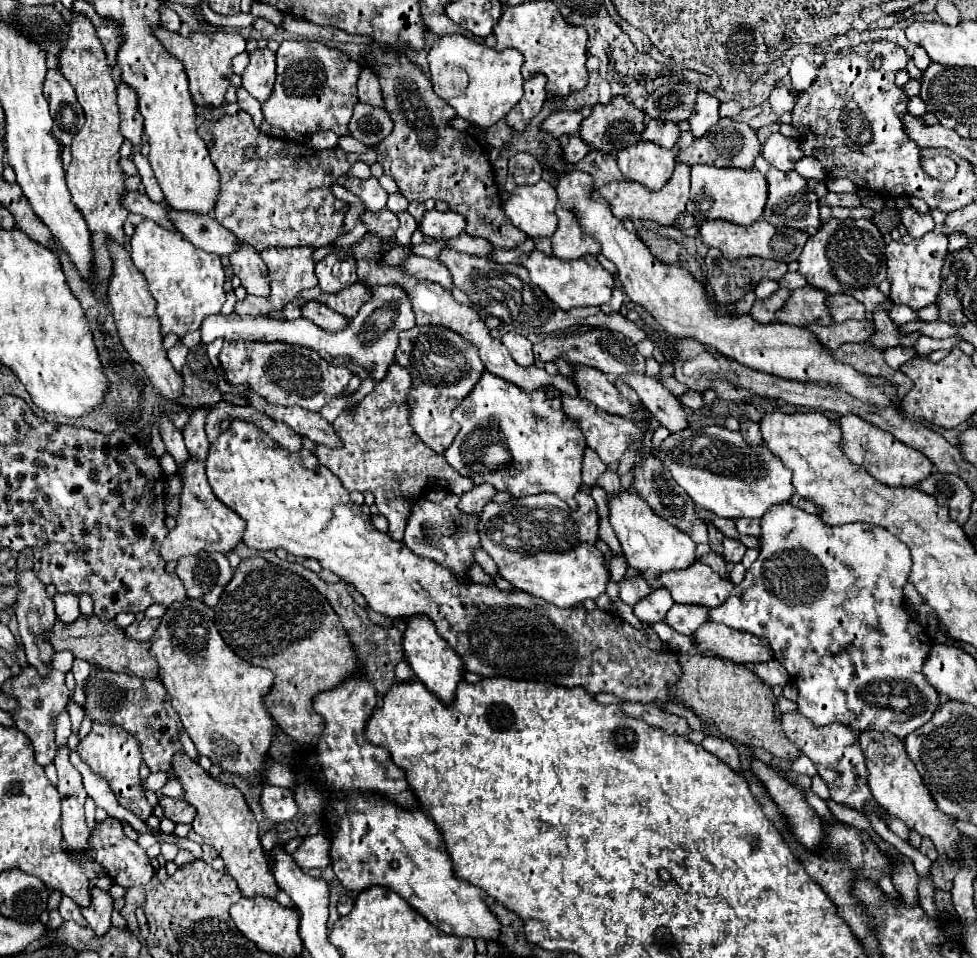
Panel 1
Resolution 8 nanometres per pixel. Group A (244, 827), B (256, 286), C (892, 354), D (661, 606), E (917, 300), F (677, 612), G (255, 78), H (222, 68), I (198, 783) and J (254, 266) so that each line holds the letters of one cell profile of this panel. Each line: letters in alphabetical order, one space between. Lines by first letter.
A I
B J
C
D
E
F
G
H

